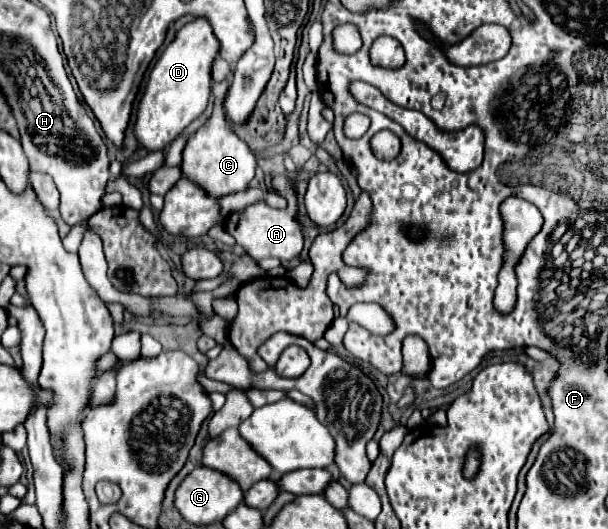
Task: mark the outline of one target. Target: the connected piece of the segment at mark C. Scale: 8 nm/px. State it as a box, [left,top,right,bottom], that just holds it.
[181,77,257,199]

